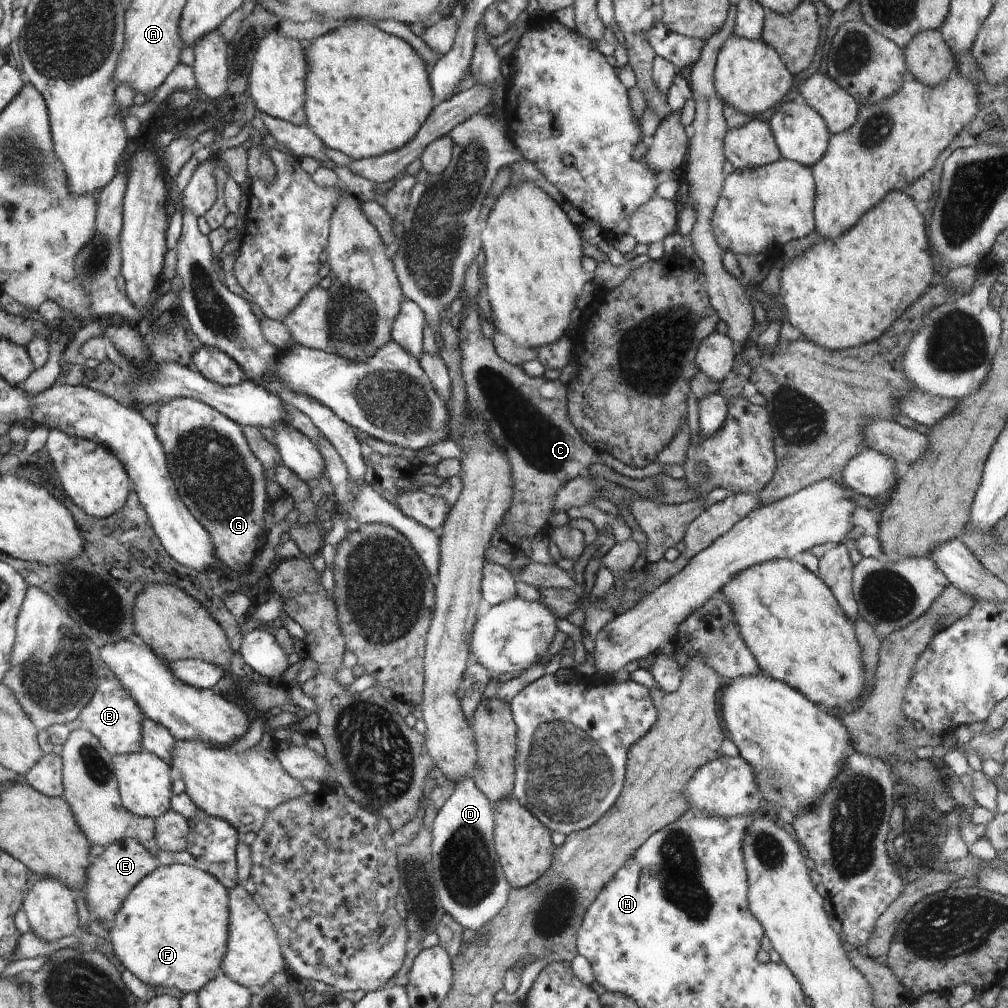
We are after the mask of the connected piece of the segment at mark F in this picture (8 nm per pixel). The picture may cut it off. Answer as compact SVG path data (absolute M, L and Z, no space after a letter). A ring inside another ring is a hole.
M160 864L156 871L152 871L150 875L146 876L144 880L140 882L129 893L127 900L121 907L120 912L115 916L115 928L110 936L109 940L112 943L116 956L120 959L120 962L130 970L132 974L135 974L144 984L152 986L154 988L158 986L164 986L164 988L178 988L180 992L198 992L204 986L211 982L215 978L216 974L221 972L225 955L228 952L229 942L229 889L224 886L212 873L208 873L198 867L197 864L192 865L164 865Z

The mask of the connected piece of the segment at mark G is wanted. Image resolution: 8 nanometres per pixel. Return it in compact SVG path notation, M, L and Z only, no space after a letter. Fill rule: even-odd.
M178 397L161 405L154 428L164 444L168 469L170 469L179 495L196 520L199 520L199 523L212 536L219 558L233 576L239 577L241 574L250 572L260 558L269 533L269 530L265 528L268 498L264 496L266 484L264 484L263 463L257 459L254 450L249 447L242 426L204 401Z

